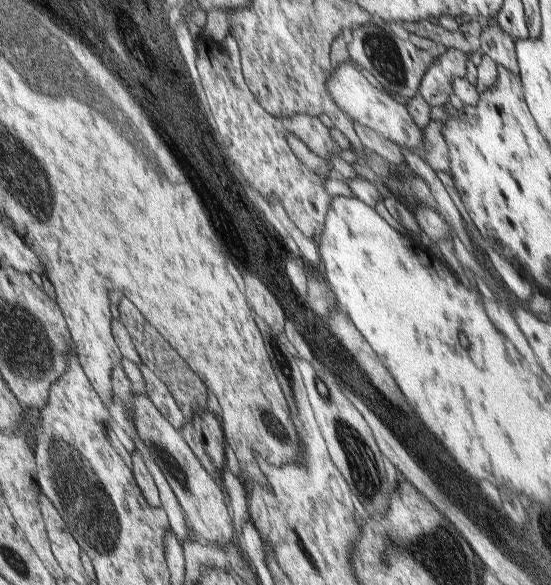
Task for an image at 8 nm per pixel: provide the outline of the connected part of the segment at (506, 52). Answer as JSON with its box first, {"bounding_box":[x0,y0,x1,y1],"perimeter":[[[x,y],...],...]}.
{"bounding_box":[480,18,518,74],"perimeter":[[[494,18],[488,19],[488,25],[482,29],[480,40],[483,53],[491,57],[496,66],[501,65],[511,74],[518,74],[515,39],[509,33],[505,33]]]}

